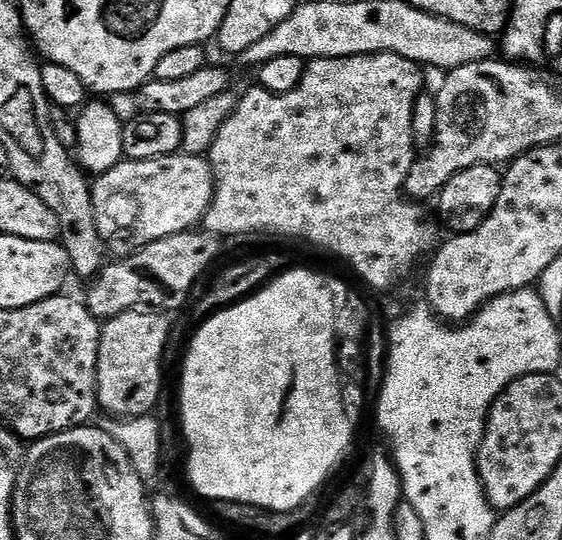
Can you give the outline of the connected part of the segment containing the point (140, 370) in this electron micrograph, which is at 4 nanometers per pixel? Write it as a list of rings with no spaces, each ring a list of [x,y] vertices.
[[[135,310],[133,312],[125,312],[119,316],[114,316],[110,320],[102,324],[102,337],[100,338],[100,354],[98,355],[98,406],[104,413],[109,414],[114,418],[124,420],[137,420],[139,416],[149,416],[155,410],[154,407],[158,404],[158,395],[162,392],[162,359],[166,356],[166,343],[170,340],[170,324],[166,320],[165,315],[159,314],[154,310]]]

